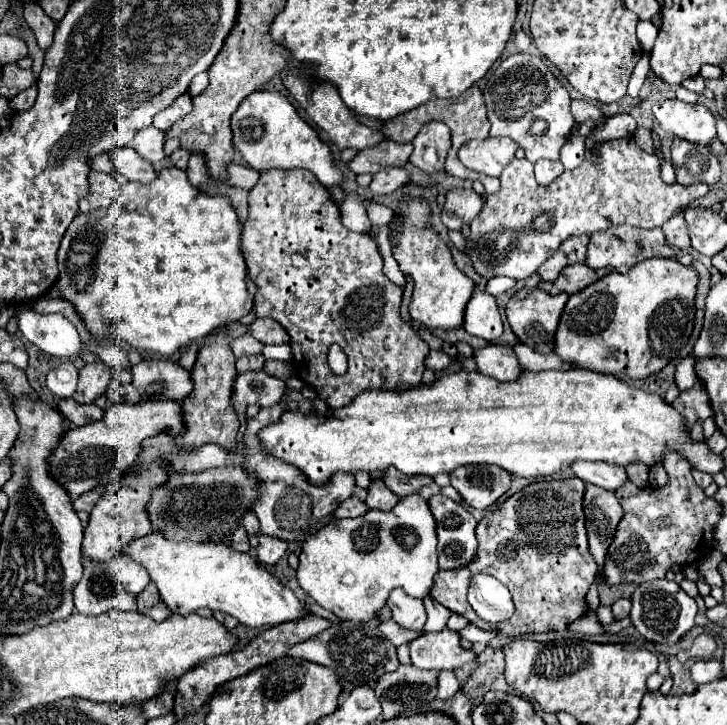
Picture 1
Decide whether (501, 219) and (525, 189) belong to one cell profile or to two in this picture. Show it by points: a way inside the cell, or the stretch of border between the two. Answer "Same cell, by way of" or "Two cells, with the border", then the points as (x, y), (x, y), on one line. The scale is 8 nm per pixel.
Same cell, by way of (500, 216), (518, 194)

